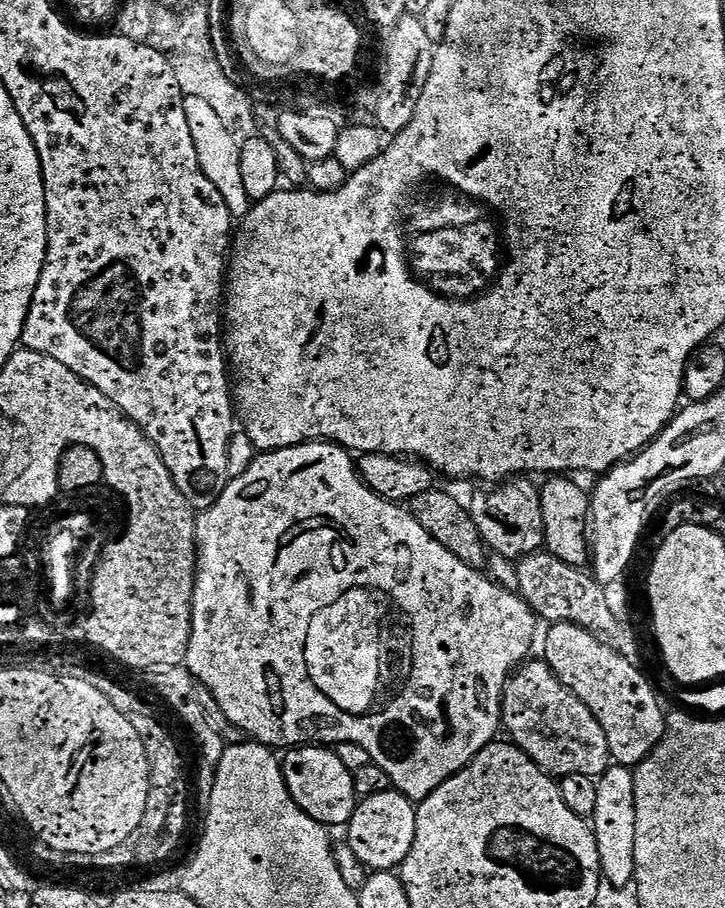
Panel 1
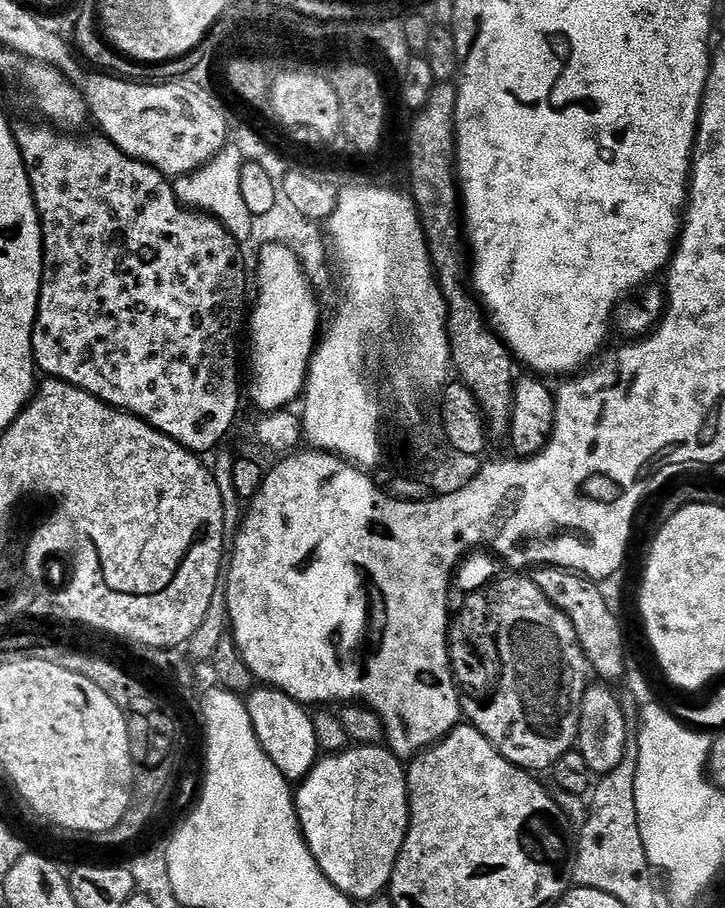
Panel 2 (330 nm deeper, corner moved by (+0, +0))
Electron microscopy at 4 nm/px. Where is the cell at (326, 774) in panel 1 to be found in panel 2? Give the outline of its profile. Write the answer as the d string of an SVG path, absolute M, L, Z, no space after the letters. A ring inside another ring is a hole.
M256 686L246 696L250 722L262 750L278 766L278 770L289 780L299 782L312 773L312 767L321 759L318 738L314 734L313 713L305 705L276 688Z

